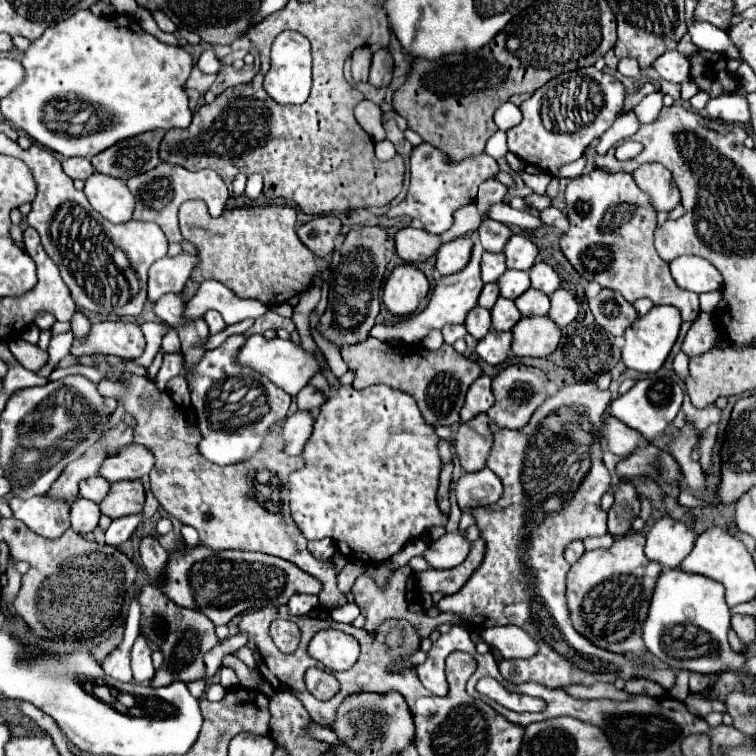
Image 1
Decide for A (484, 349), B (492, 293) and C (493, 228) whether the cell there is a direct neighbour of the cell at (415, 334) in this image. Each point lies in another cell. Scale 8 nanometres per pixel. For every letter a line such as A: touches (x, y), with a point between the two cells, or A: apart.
A: apart
B: touches (479, 294)
C: touches (480, 245)

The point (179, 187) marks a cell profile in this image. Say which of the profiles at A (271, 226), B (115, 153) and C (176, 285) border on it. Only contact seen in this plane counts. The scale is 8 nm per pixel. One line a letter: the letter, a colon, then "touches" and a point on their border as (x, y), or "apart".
A: touches (188, 242)
B: touches (143, 172)
C: touches (190, 253)

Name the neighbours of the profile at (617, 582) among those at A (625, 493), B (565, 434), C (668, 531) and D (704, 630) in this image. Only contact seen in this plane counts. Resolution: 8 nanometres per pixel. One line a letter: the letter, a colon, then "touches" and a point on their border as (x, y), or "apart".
A: touches (623, 534)
B: touches (584, 635)
C: touches (647, 556)
D: touches (646, 612)

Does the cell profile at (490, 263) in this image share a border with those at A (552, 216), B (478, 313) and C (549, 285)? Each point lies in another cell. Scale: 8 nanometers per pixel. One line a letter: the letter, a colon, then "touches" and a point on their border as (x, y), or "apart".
A: apart
B: apart
C: apart

